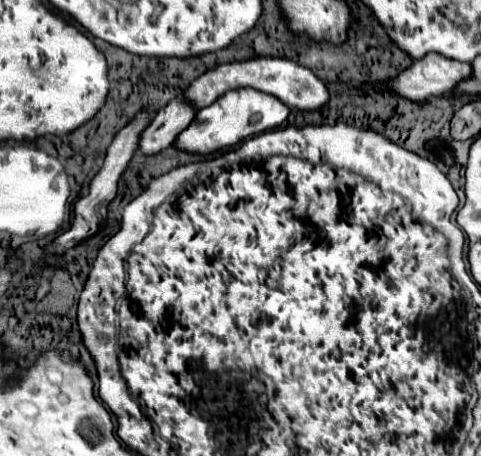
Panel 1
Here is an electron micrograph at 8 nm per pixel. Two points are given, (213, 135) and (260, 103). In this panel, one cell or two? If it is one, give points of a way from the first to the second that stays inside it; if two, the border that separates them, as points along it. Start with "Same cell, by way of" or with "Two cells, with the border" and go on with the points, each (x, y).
Same cell, by way of (245, 103)

